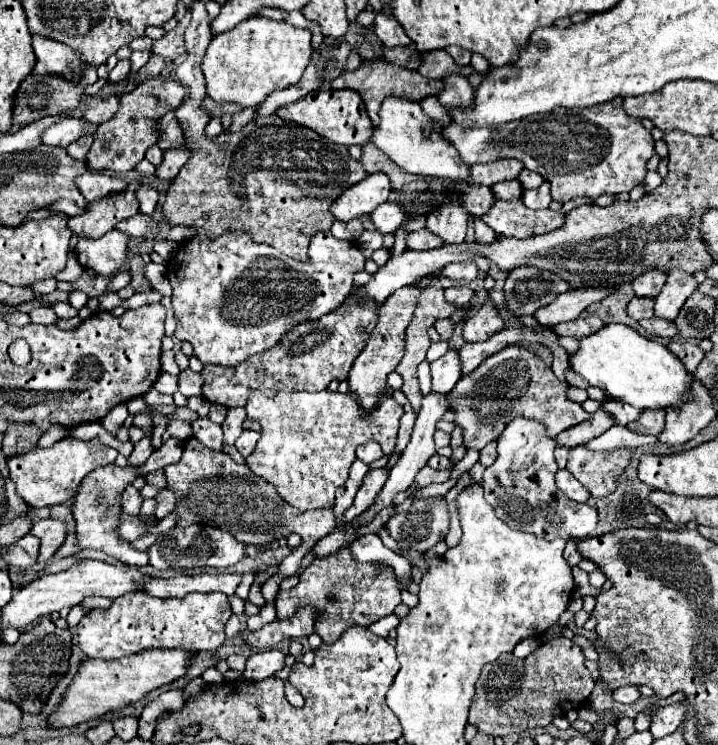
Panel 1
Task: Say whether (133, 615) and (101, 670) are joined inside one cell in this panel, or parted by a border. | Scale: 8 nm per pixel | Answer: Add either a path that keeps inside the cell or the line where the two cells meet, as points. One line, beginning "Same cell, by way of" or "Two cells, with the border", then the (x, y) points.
Two cells, with the border (85, 658), (120, 659), (120, 657), (143, 652), (146, 649), (157, 648), (169, 650), (185, 649), (193, 654)

